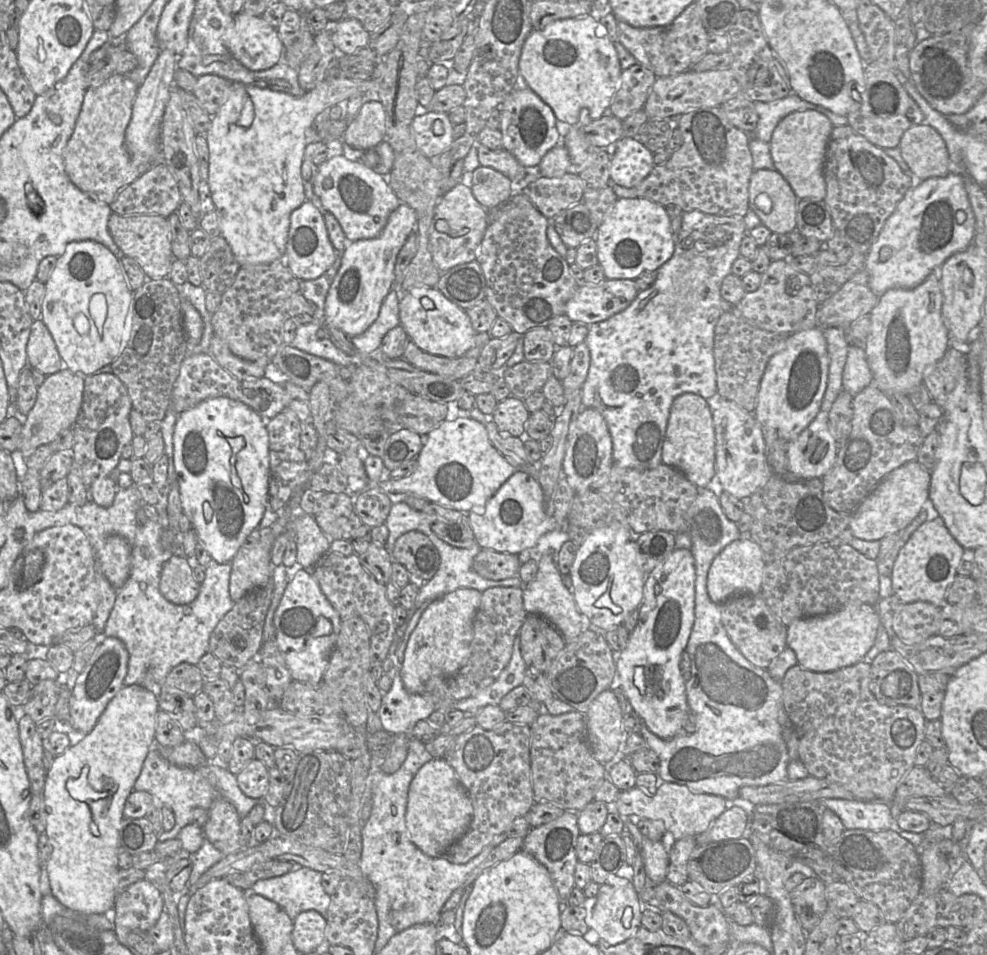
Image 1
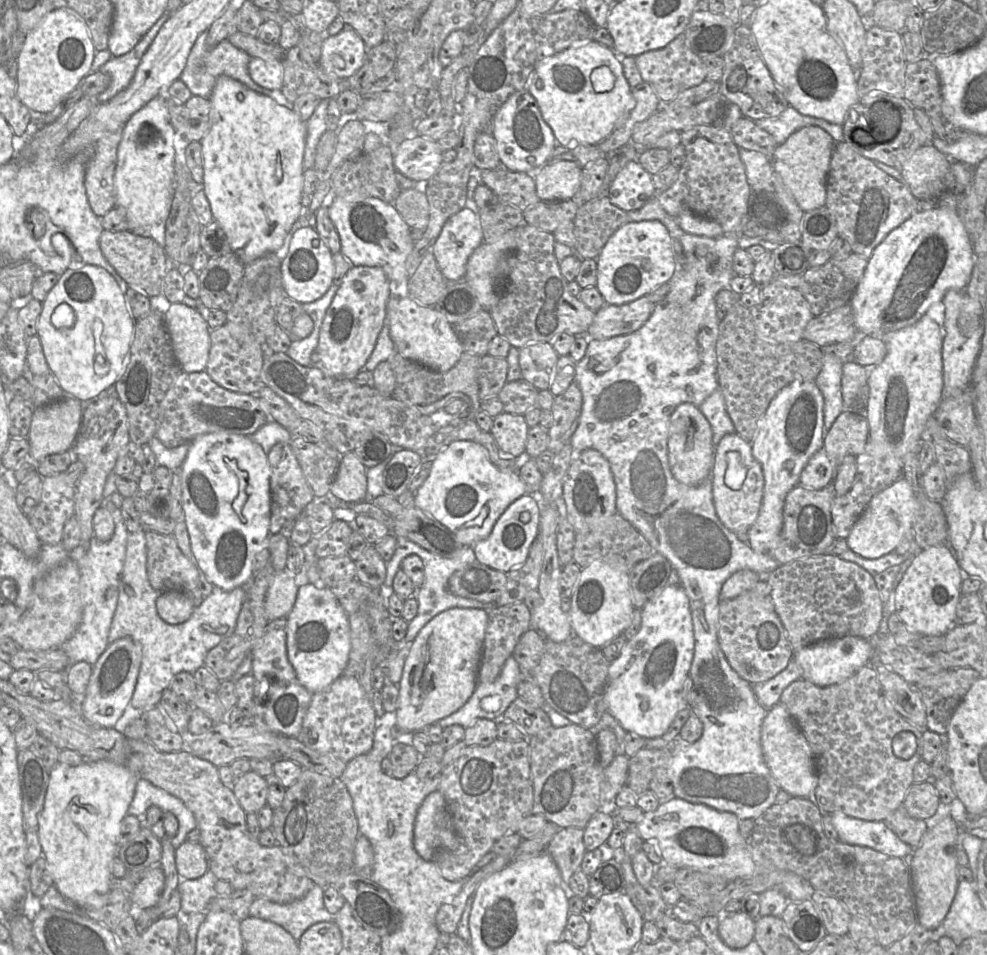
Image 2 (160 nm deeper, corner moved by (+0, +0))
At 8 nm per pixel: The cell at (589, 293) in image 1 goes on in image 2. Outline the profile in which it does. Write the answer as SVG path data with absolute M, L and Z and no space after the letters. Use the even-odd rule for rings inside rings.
M647 296L622 305L605 304L595 312L586 335L589 339L607 339L635 332L649 319L654 306Z

